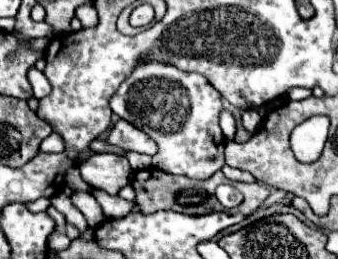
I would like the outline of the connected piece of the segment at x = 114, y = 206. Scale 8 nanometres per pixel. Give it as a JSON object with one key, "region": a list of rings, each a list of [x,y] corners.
{"region":[[[95,189],[95,191],[91,191],[91,195],[97,199],[97,203],[101,205],[101,209],[103,209],[107,219],[111,219],[111,217],[125,217],[135,207],[135,201],[125,201],[119,195],[113,197],[113,195],[105,193],[105,191],[97,191]]]}

